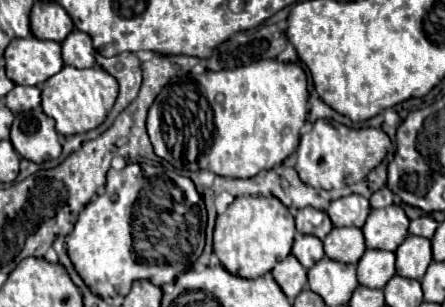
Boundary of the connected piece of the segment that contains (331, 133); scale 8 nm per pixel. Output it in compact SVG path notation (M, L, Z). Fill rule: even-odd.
M318 120L302 134L296 150L296 172L304 184L312 188L342 188L360 182L372 168L376 168L390 150L390 138L380 128L348 128L344 124L328 124Z

